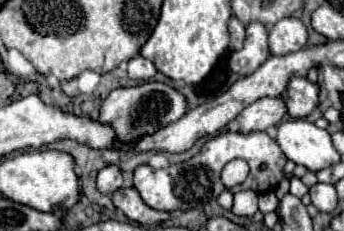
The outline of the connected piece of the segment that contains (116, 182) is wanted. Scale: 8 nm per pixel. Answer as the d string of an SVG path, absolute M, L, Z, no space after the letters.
M106 166L98 172L98 190L102 194L114 194L122 188L122 174L116 166Z

